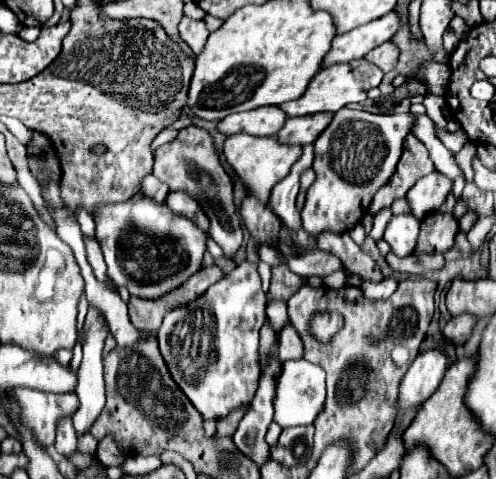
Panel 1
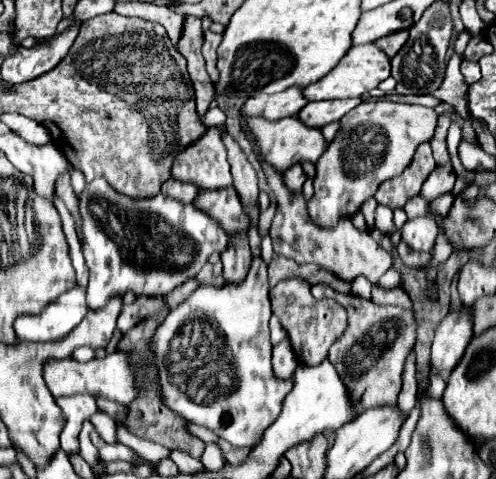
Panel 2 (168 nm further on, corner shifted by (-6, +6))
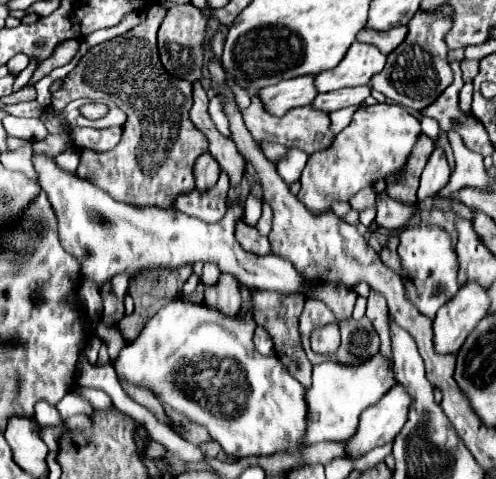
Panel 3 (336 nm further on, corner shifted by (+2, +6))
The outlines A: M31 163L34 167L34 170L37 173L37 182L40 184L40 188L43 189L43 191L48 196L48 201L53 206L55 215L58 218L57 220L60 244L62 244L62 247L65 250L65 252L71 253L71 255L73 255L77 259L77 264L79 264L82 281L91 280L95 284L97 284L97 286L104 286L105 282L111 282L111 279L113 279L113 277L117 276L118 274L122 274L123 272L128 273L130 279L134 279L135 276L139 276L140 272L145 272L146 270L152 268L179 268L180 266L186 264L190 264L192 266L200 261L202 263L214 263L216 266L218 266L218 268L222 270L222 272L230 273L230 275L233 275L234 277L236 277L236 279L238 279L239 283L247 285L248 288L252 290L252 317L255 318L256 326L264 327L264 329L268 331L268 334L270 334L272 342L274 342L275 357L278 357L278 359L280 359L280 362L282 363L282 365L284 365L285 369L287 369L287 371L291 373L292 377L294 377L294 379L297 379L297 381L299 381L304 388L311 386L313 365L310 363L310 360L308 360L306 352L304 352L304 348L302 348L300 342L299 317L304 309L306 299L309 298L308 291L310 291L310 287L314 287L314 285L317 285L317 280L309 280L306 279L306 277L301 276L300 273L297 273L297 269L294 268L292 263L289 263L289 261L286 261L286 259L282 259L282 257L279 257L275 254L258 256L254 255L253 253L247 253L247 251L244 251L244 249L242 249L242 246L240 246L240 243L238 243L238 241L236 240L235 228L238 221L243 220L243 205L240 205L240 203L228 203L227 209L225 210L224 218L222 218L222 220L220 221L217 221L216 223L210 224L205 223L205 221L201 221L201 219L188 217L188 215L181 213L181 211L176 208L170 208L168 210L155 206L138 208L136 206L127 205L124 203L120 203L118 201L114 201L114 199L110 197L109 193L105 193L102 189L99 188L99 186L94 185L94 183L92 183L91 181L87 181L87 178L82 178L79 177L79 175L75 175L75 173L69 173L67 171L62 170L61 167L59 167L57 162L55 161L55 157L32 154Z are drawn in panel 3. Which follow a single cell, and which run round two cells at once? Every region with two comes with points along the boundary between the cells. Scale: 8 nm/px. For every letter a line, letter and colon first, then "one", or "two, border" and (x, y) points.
A: two, border (252, 291), (254, 289), (269, 289), (282, 293), (299, 293), (305, 299)

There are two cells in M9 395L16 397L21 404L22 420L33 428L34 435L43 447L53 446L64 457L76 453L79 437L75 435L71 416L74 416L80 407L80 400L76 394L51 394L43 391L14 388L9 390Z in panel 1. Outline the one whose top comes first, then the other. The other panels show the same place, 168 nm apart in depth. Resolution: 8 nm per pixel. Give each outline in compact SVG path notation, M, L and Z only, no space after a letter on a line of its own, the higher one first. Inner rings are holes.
M19 388L8 392L21 404L22 420L33 428L34 435L45 448L55 445L60 420L74 416L80 407L76 394L51 394Z
M71 417L63 418L58 423L57 434L55 439L56 451L64 457L70 457L76 453L79 437L75 435L74 426Z

